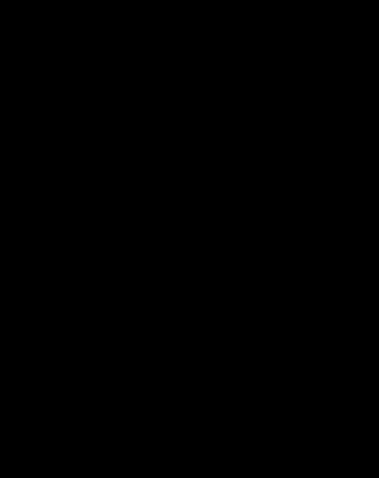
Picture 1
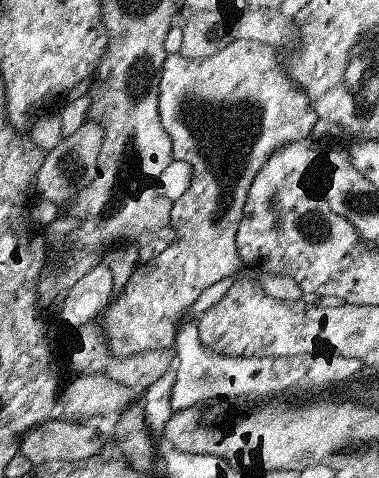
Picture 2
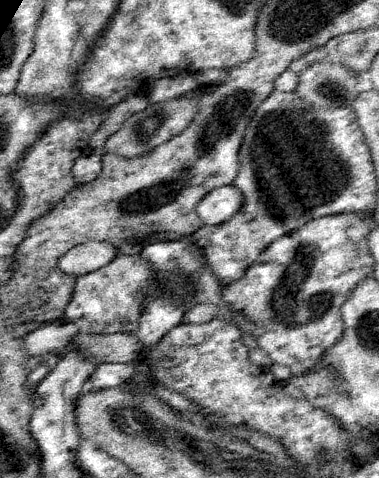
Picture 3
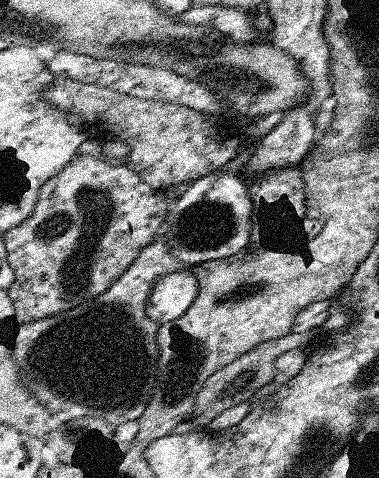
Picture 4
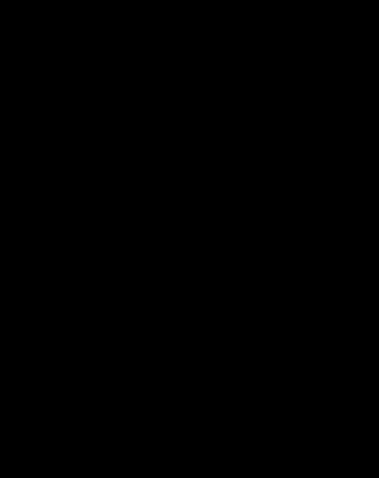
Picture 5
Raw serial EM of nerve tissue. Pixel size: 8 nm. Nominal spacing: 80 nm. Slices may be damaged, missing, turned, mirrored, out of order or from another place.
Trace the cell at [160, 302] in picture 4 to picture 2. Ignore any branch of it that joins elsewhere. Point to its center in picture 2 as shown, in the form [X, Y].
[177, 177]

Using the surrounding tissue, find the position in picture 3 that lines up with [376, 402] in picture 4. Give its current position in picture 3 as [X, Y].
[36, 75]

